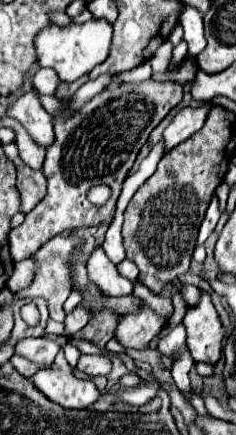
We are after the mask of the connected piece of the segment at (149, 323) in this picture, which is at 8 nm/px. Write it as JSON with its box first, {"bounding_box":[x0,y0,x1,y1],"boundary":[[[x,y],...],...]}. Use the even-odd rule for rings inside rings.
{"bounding_box":[114,305,166,349],"boundary":[[[140,305],[138,313],[120,315],[114,339],[130,349],[148,349],[150,341],[166,327],[166,319],[156,315],[148,305]]]}

